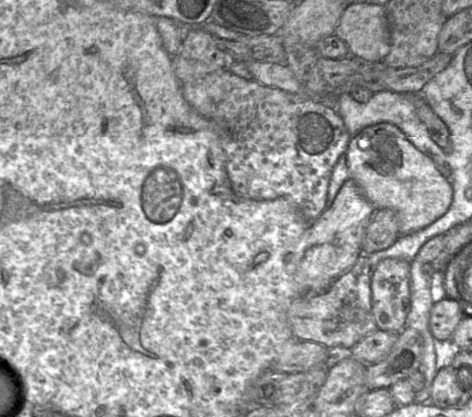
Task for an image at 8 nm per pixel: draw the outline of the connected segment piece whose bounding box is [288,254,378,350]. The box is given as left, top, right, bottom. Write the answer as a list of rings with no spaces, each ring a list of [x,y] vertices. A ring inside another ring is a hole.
[[[362,254],[354,265],[338,277],[331,287],[320,294],[303,295],[295,298],[288,309],[288,322],[297,339],[319,343],[327,348],[350,349],[368,334],[378,329],[371,310],[371,262],[370,256]]]

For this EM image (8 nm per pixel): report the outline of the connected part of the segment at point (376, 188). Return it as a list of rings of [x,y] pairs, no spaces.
[[[379,123],[365,127],[350,138],[346,152],[348,176],[359,186],[376,208],[395,212],[399,235],[425,228],[443,216],[452,203],[452,185],[434,160],[418,150],[393,124]]]

